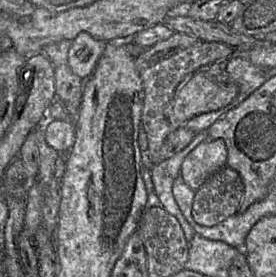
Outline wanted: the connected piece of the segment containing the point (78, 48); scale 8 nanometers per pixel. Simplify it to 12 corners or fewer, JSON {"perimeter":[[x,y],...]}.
{"perimeter":[[81,32],[67,64],[82,79],[93,73],[107,42]]}

